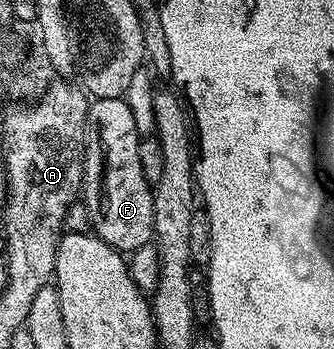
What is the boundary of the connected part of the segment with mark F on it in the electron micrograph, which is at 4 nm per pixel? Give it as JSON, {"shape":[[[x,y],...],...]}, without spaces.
{"shape":[[[123,96],[92,99],[89,120],[99,135],[99,148],[103,151],[103,221],[97,235],[110,248],[120,254],[135,252],[152,243],[153,188],[145,178],[141,166],[139,141],[140,125],[135,123],[133,110]]]}

